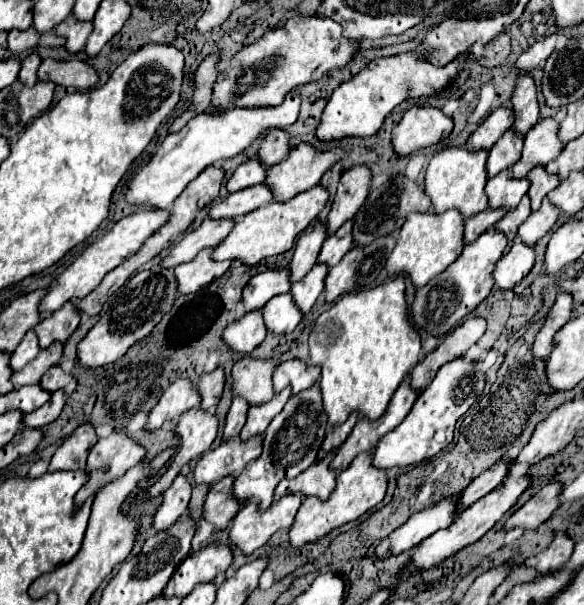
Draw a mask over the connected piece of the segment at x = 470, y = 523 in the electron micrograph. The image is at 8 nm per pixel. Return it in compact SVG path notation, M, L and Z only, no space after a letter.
M521 476L521 478L507 478L499 488L491 490L487 496L483 496L481 500L477 500L473 506L465 508L457 518L455 522L449 526L449 528L443 528L443 530L437 530L433 536L429 536L427 540L423 540L415 550L413 550L413 558L409 562L409 568L415 570L415 568L431 568L435 564L439 564L441 560L457 554L461 548L465 548L467 544L473 544L477 540L483 538L485 532L489 532L493 528L493 524L511 508L515 506L515 502L519 500L519 496L529 488L531 484L531 478L529 476Z

